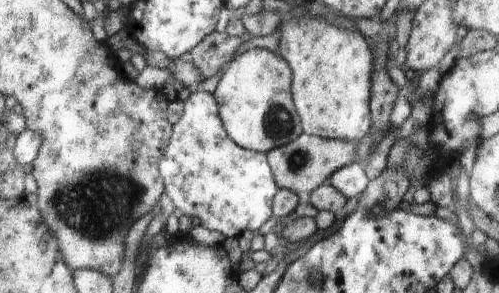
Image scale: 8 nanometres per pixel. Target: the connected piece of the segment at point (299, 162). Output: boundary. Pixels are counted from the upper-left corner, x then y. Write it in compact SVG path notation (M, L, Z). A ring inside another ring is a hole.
M303 133L287 145L279 146L272 149L271 153L267 152L266 154L274 172L274 177L277 179L277 184L281 188L293 190L300 197L303 197L304 194L309 195L321 184L326 183L338 169L355 162L358 156L358 150L356 149L358 143L332 140Z

